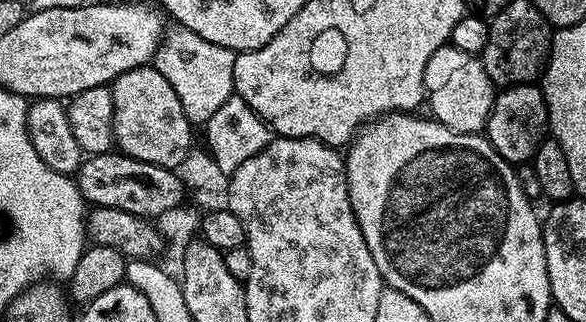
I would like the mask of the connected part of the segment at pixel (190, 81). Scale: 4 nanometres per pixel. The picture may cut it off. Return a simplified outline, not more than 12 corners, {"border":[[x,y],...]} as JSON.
{"border":[[172,27],[154,67],[193,127],[234,95],[236,54]]}

